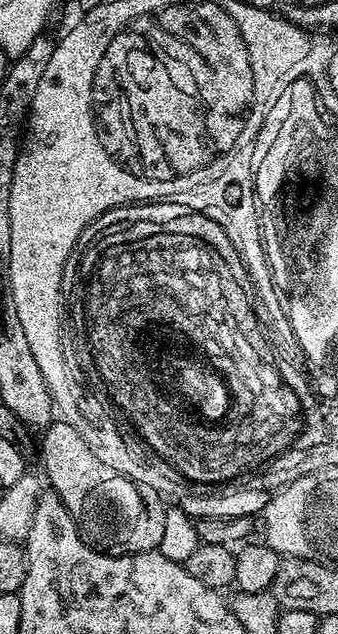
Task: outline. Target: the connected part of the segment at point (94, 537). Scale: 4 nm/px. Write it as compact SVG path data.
M54 419L45 426L43 433L46 434L43 435L42 441L40 437L43 469L41 472L52 492L62 500L64 507L68 507L84 544L98 553L107 553L109 557L131 557L137 553L155 552L161 537L164 536L167 506L164 504L162 494L142 481L135 481L134 478L121 473L103 458L102 462L97 451L86 442L85 435L76 426Z

